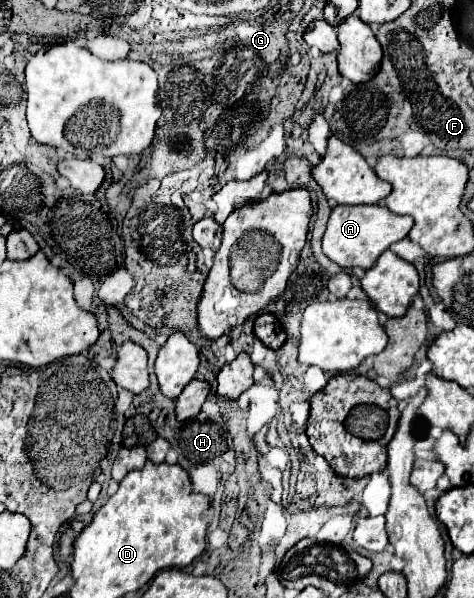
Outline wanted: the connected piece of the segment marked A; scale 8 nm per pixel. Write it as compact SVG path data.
M338 205L332 209L332 215L328 219L328 229L322 239L322 249L330 261L338 263L342 269L354 269L350 265L370 269L376 259L396 241L408 237L408 229L412 227L412 217L400 217L394 215L384 205Z

